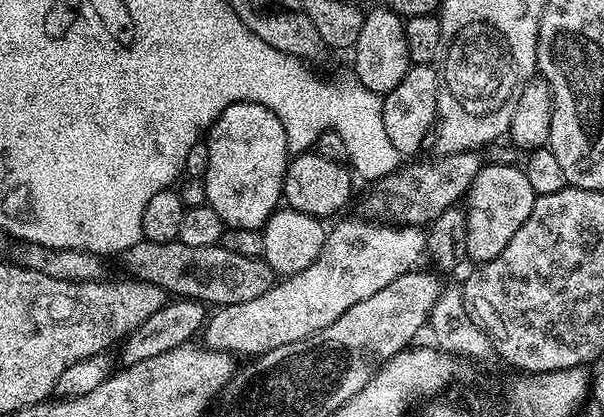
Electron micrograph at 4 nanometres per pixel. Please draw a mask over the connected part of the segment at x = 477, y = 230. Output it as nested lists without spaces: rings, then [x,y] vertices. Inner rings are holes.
[[[486,162],[475,173],[469,191],[463,198],[467,217],[467,256],[474,264],[480,265],[499,257],[507,249],[507,241],[519,233],[519,225],[531,217],[538,206],[539,197],[531,189],[524,170],[509,163]]]

